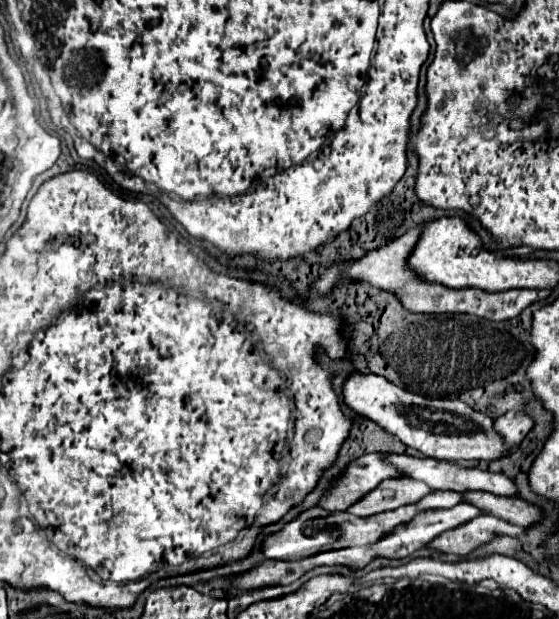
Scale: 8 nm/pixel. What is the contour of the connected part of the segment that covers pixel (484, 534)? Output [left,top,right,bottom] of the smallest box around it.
[430,515,524,555]

